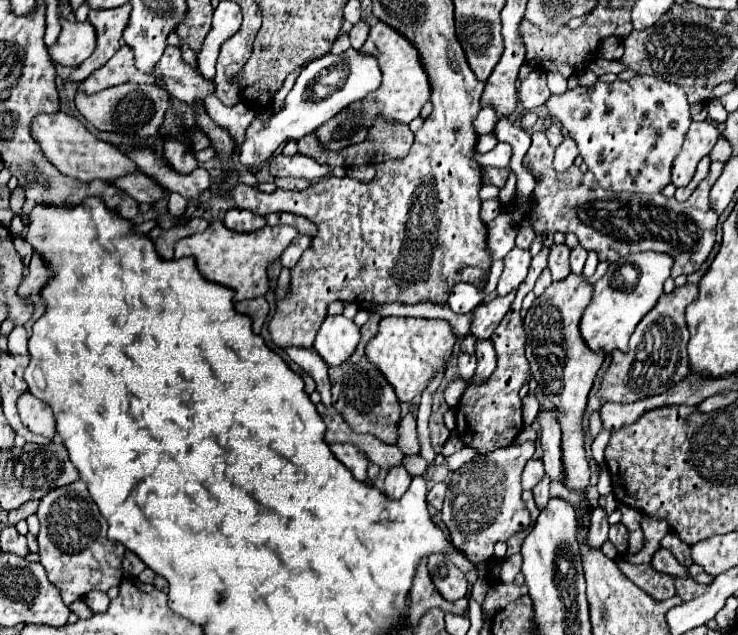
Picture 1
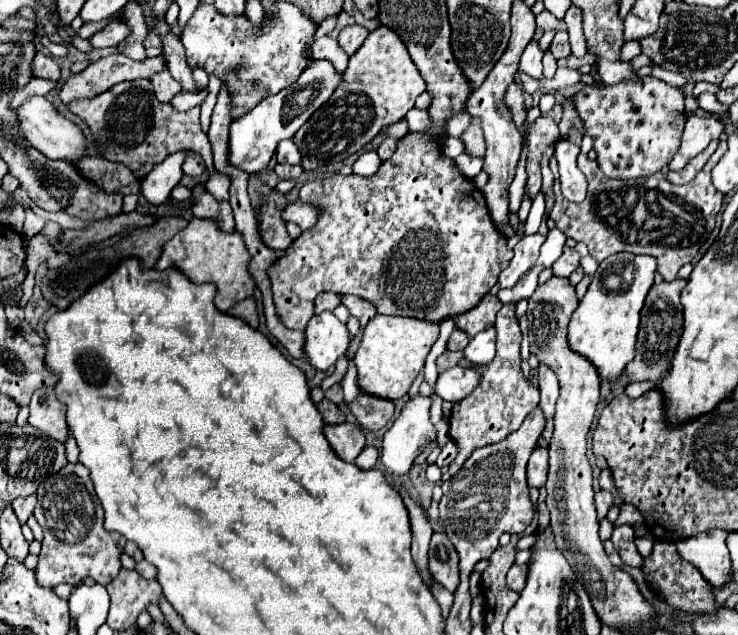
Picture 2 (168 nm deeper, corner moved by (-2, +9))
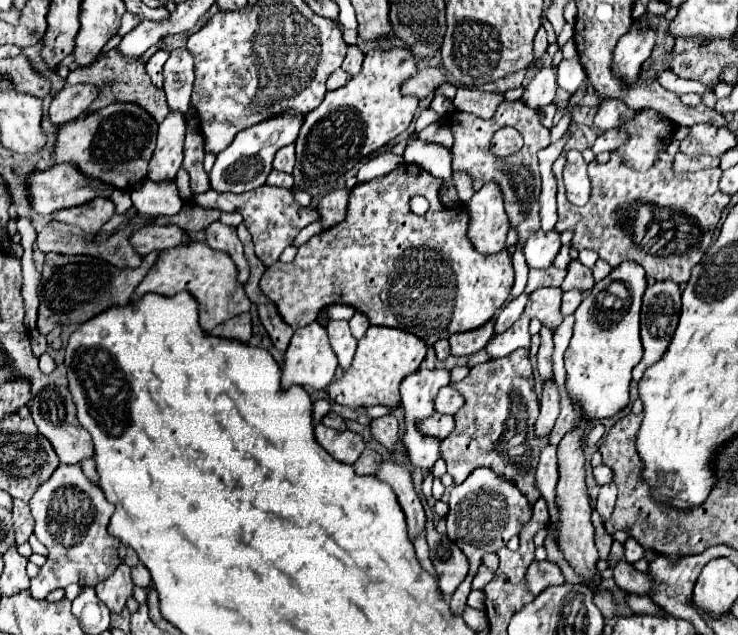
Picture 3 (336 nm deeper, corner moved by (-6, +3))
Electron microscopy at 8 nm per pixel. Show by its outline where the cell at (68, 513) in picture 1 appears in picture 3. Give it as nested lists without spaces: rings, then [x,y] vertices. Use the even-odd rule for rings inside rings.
[[[60,464],[50,480],[46,480],[30,498],[30,510],[36,520],[34,534],[50,552],[38,576],[32,578],[30,594],[36,600],[46,598],[48,592],[66,588],[72,582],[82,586],[96,586],[114,574],[120,564],[120,540],[110,536],[106,530],[114,506],[104,498],[102,490],[82,474],[80,464]]]

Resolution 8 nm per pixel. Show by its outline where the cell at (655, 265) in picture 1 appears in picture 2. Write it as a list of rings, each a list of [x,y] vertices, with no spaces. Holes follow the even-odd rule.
[[[614,254],[600,262],[596,274],[592,276],[592,284],[588,286],[586,296],[580,300],[576,312],[572,314],[570,326],[568,326],[568,342],[570,348],[582,356],[586,356],[600,372],[600,378],[614,380],[624,366],[634,358],[634,342],[638,334],[638,322],[640,322],[640,310],[644,306],[646,294],[650,292],[654,284],[656,274],[656,258],[644,256],[644,254]],[[618,264],[634,264],[634,282],[626,290],[608,290],[604,288],[604,280],[610,278]]]

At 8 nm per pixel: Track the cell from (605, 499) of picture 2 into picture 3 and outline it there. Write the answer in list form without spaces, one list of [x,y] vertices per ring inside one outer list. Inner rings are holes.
[[[610,482],[610,484],[604,484],[600,488],[600,494],[596,498],[596,512],[602,516],[602,520],[608,520],[612,510],[614,510],[614,502],[616,502],[616,484]]]

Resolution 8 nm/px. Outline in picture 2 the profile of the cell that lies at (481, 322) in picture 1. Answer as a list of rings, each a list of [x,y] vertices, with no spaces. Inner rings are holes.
[[[486,294],[486,298],[482,298],[482,302],[478,302],[478,306],[474,306],[474,310],[468,310],[466,314],[458,314],[454,320],[456,320],[456,326],[472,338],[478,332],[494,326],[496,312],[500,308],[502,308],[502,302],[498,302],[498,296]]]

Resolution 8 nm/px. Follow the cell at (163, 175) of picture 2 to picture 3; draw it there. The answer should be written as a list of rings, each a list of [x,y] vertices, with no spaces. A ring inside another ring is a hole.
[[[150,180],[138,182],[132,190],[132,204],[140,214],[150,214],[150,216],[160,216],[160,214],[176,214],[182,208],[182,200],[178,196],[176,184],[174,182],[164,182],[164,184],[152,184]]]

